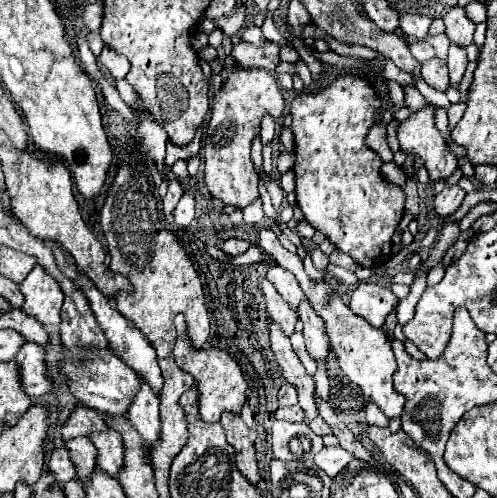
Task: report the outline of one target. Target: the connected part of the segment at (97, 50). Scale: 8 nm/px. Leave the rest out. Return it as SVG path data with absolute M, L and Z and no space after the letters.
M100 29L91 31L87 36L87 42L93 54L98 57L105 45L100 37Z

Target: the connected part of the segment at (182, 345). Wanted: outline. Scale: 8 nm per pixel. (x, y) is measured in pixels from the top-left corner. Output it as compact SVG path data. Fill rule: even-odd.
M176 317L176 329L180 333L180 337L176 339L174 345L174 359L178 363L178 367L186 373L190 373L196 381L196 389L198 389L198 409L200 409L200 417L206 423L216 423L220 421L220 415L224 411L230 411L234 415L238 415L242 411L242 405L246 403L246 379L244 373L240 369L240 365L226 353L220 349L210 347L208 351L204 349L190 349L192 345L188 345L188 337L184 337L184 317Z

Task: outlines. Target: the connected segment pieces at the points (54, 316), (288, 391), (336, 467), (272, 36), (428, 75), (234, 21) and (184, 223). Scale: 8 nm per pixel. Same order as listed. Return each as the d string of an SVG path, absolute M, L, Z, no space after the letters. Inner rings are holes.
M38 265L32 269L32 273L20 283L20 291L24 295L22 311L34 319L38 319L42 325L56 325L60 321L60 305L64 295L60 293L60 287L48 273L44 273Z
M282 385L282 389L278 391L279 406L292 406L298 403L298 397L296 397L296 391L292 385Z
M324 447L316 457L314 463L318 469L322 469L328 477L336 477L354 457L344 451L342 447Z
M268 11L268 17L266 17L264 25L262 25L262 33L264 33L264 37L266 37L268 41L278 43L280 47L284 47L284 45L292 45L292 43L278 31L278 27L274 25L274 21L272 21L272 13L270 13L270 11Z
M438 57L424 61L420 73L430 87L434 87L436 91L446 91L446 87L448 87L448 67L446 67L444 61L440 61Z
M230 13L226 17L216 17L214 19L214 25L222 33L226 33L226 35L232 37L232 35L236 35L242 29L242 25L244 25L244 13Z
M184 193L178 207L174 209L174 223L180 227L180 229L186 229L194 219L194 197Z

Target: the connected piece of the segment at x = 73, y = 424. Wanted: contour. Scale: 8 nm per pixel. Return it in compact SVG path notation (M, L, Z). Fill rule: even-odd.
M78 403L62 427L62 437L72 439L72 437L94 433L94 431L104 431L104 429L108 427L104 425L104 419L100 417L100 413Z

